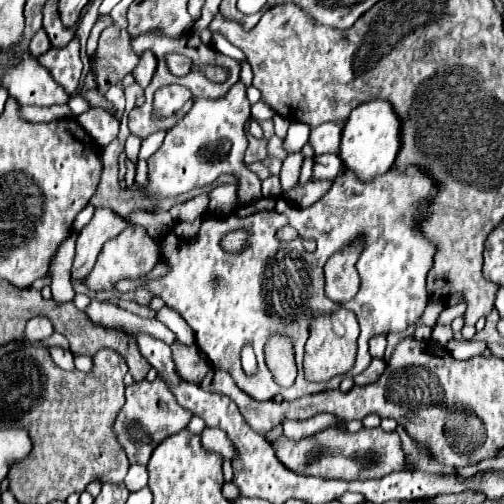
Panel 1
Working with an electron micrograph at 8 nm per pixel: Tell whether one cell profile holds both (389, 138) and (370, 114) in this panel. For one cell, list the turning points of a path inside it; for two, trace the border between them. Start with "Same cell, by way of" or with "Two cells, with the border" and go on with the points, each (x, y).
Same cell, by way of (383, 125)

